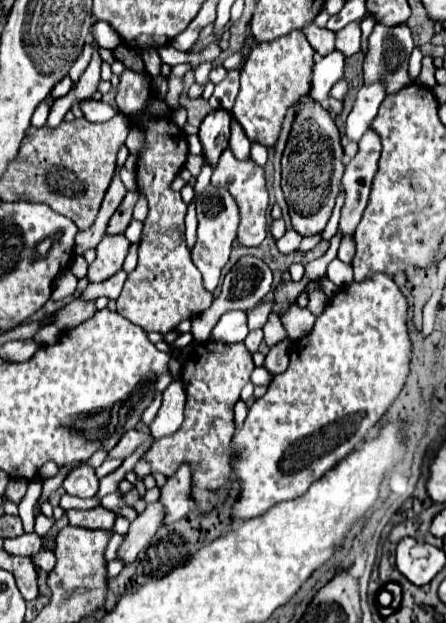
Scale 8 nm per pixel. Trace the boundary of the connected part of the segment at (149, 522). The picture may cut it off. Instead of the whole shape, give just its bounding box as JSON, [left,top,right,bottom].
[118,502,164,564]

